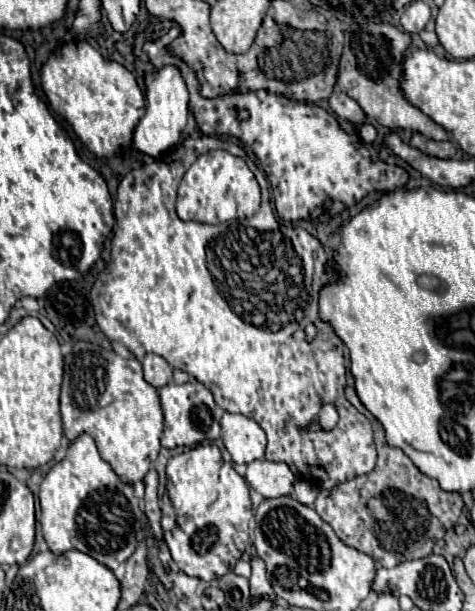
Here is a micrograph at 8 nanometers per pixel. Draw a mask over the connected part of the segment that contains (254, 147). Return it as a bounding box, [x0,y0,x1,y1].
[144,25,408,221]

